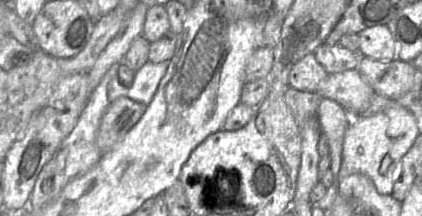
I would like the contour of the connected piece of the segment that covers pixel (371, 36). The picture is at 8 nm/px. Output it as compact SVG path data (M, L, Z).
M386 25L373 26L359 32L359 52L378 61L396 58L396 42Z

